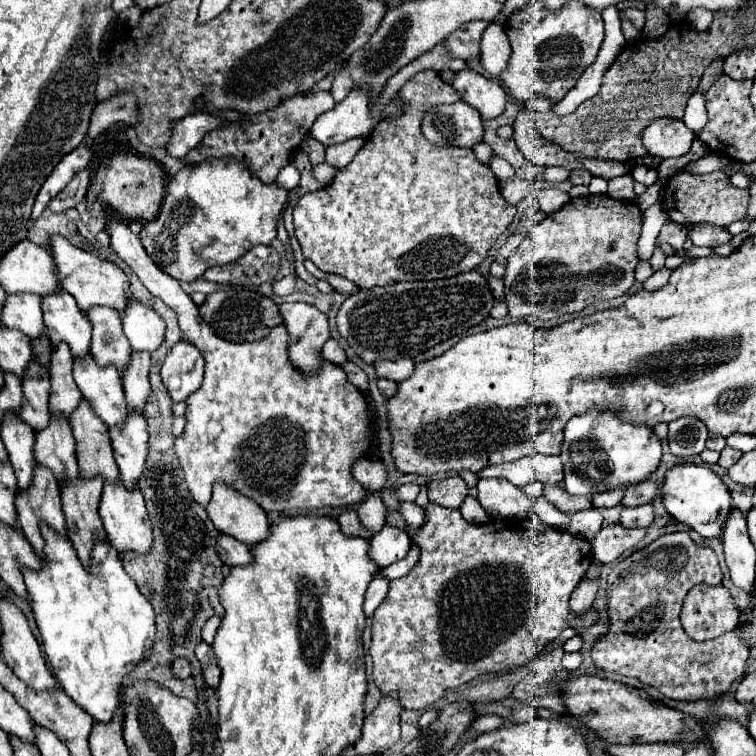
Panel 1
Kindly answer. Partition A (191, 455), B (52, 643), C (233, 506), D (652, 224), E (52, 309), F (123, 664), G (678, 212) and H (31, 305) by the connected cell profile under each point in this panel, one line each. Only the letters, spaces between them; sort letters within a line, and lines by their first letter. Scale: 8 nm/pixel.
A
B F
C
D
E
G
H

